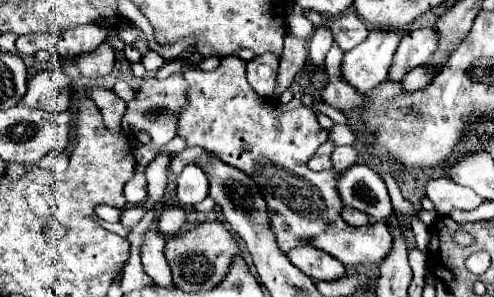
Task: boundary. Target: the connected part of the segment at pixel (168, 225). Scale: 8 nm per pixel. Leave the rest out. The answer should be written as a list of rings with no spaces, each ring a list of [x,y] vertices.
[[[167,205],[163,209],[163,215],[159,219],[159,231],[163,235],[173,235],[181,229],[181,225],[185,223],[185,209],[183,207],[171,207]]]

